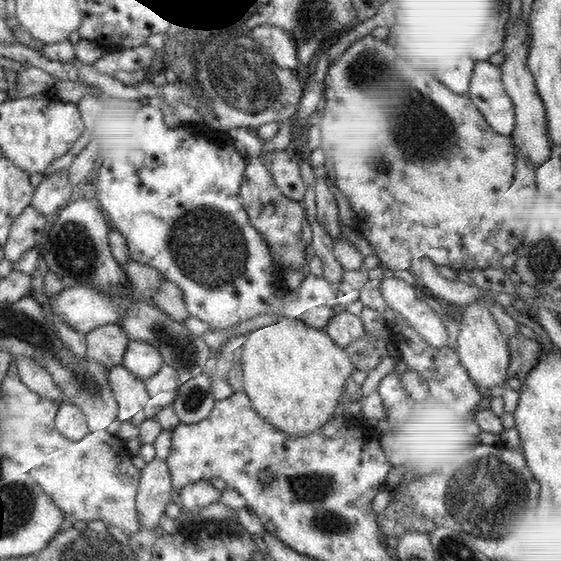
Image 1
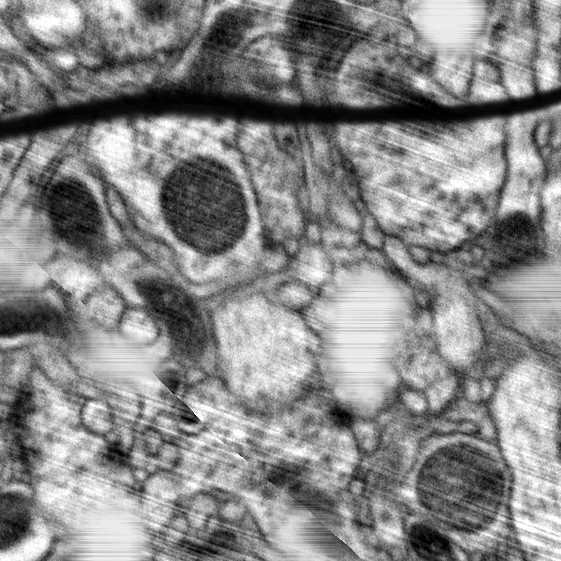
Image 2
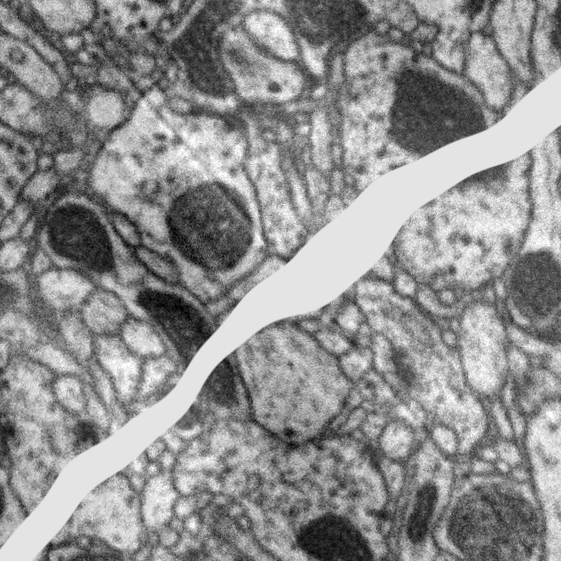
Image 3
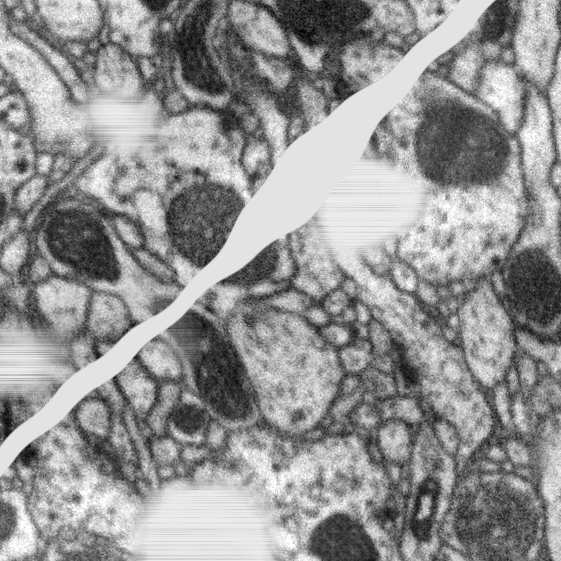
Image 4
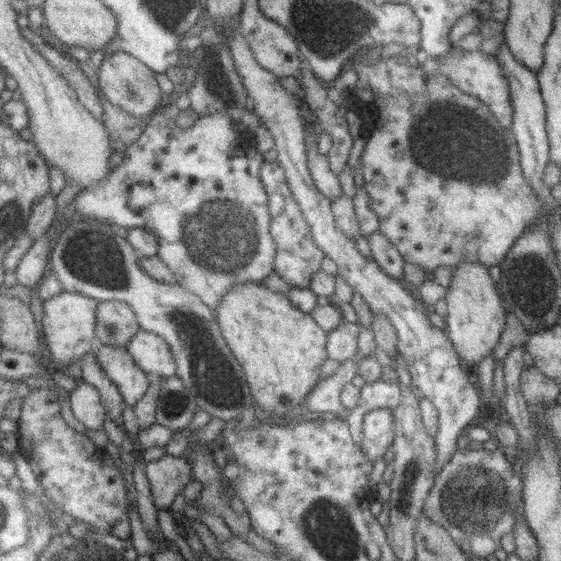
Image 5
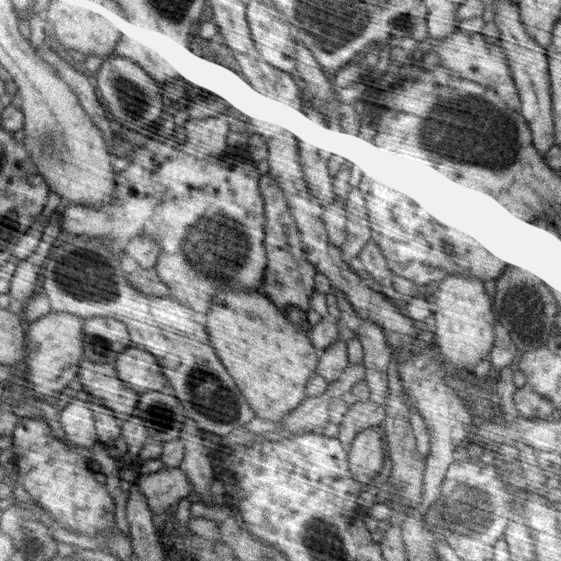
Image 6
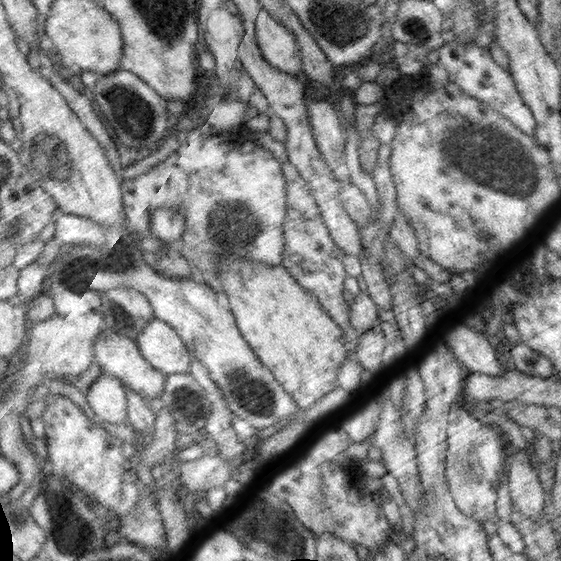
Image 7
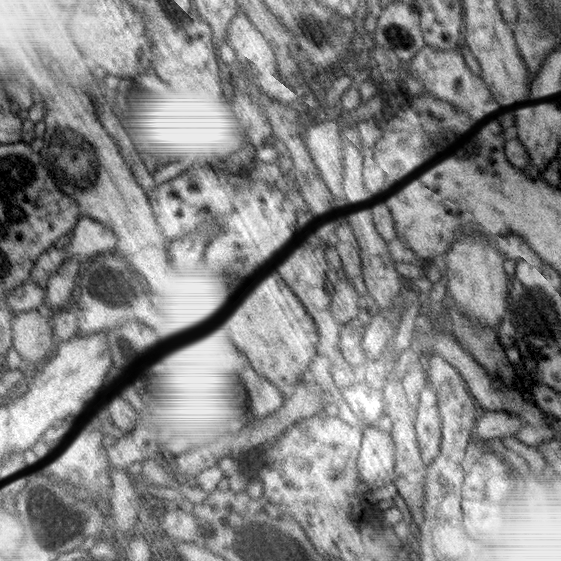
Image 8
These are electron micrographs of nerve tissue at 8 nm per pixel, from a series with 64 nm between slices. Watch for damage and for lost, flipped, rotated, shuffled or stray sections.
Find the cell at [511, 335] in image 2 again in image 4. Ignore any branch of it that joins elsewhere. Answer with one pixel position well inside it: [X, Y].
[550, 393]

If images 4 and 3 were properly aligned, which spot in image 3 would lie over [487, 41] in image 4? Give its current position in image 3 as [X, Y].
[465, 16]

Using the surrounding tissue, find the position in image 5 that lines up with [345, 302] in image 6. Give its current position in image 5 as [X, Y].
[354, 283]

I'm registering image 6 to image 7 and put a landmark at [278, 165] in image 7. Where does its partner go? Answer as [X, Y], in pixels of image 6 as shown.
[259, 182]

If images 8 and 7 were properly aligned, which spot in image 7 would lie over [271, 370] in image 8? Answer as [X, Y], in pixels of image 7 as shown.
[295, 379]

